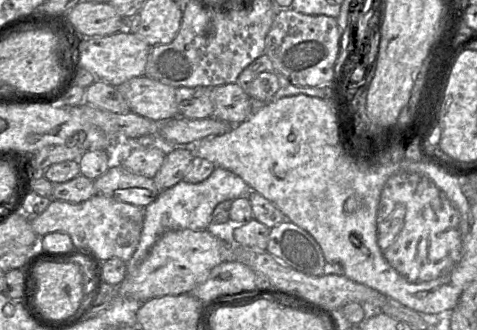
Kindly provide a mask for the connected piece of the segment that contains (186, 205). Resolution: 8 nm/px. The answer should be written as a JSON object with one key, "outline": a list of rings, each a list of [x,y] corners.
{"outline":[[[216,167],[204,181],[196,184],[180,181],[173,187],[161,191],[157,198],[144,208],[144,221],[138,246],[127,263],[127,276],[132,276],[156,241],[167,231],[206,230],[212,220],[215,207],[225,200],[247,196],[250,187],[233,172]]]}

